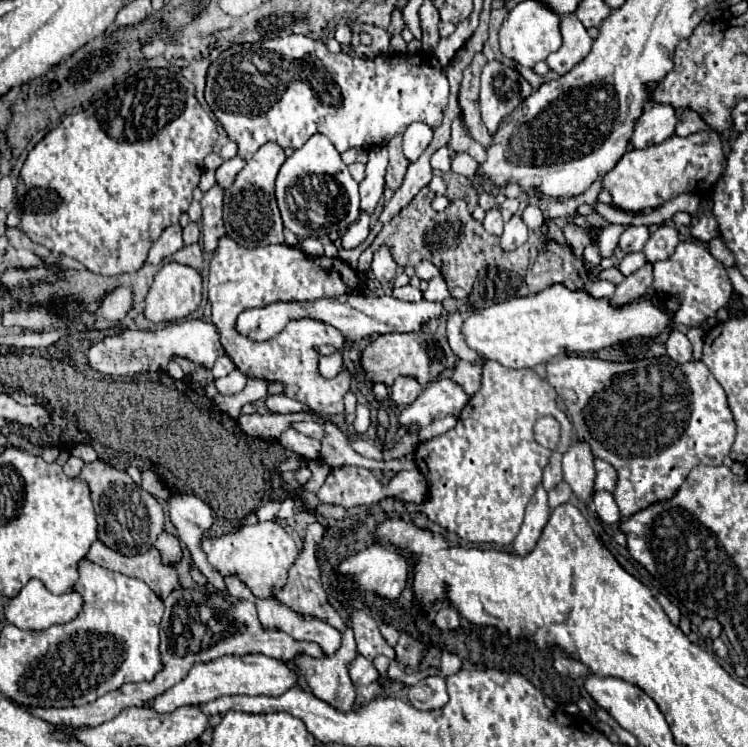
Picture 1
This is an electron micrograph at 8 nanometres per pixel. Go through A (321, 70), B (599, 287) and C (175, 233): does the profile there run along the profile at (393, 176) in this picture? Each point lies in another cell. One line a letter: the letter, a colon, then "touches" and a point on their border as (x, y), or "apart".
A: touches (393, 137)
B: apart
C: apart

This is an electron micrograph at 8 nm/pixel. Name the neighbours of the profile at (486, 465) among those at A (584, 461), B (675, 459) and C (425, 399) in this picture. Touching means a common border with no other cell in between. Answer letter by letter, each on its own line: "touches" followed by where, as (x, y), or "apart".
A: touches (569, 446)
B: touches (552, 387)
C: touches (464, 405)

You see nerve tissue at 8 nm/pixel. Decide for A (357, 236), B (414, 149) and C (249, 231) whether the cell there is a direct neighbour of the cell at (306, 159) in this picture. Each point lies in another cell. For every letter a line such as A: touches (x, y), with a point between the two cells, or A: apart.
A: touches (352, 224)
B: apart
C: touches (275, 194)

